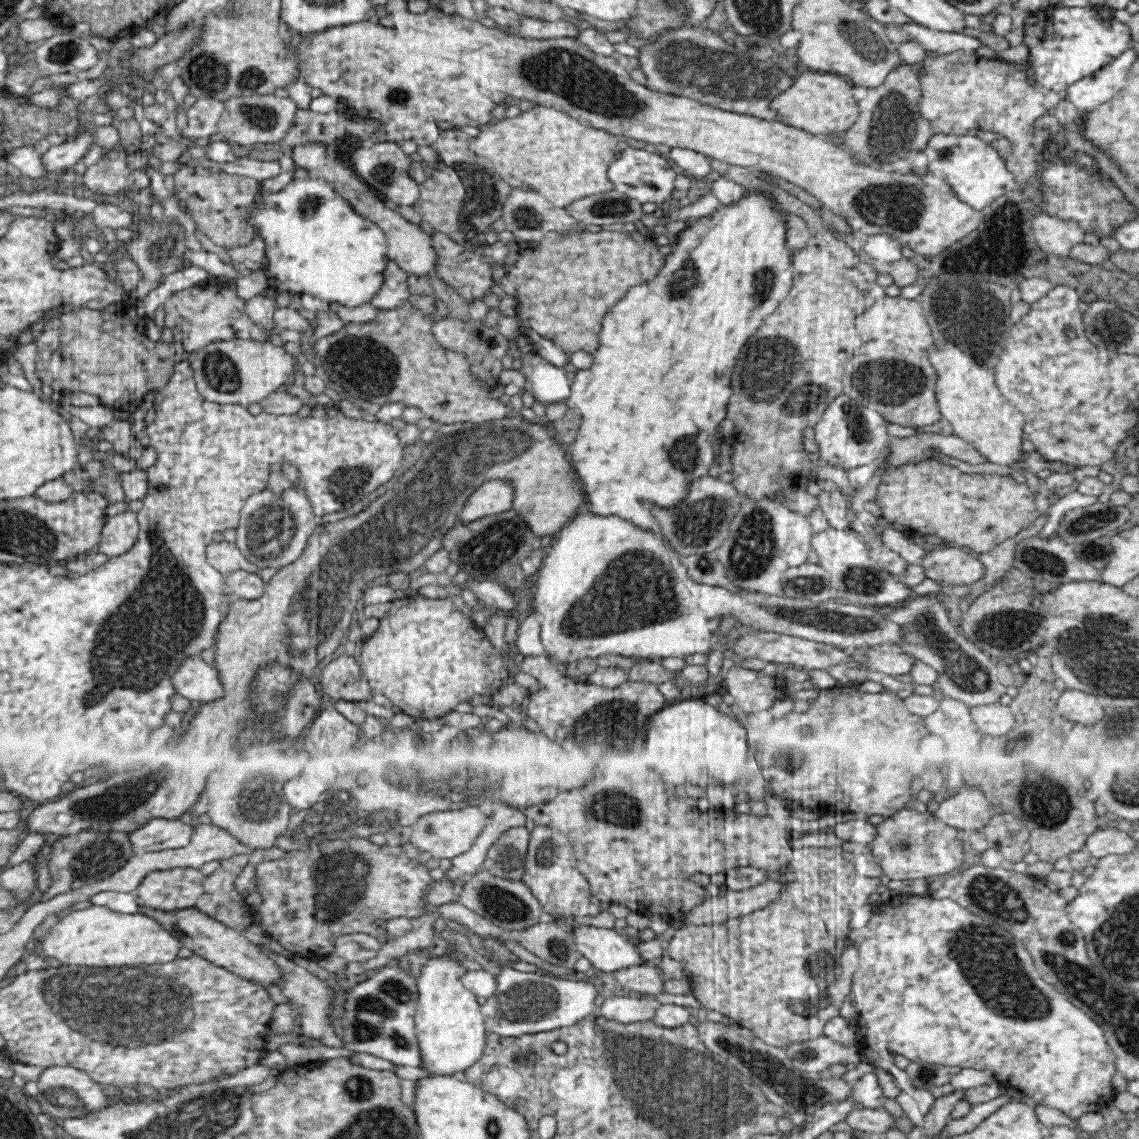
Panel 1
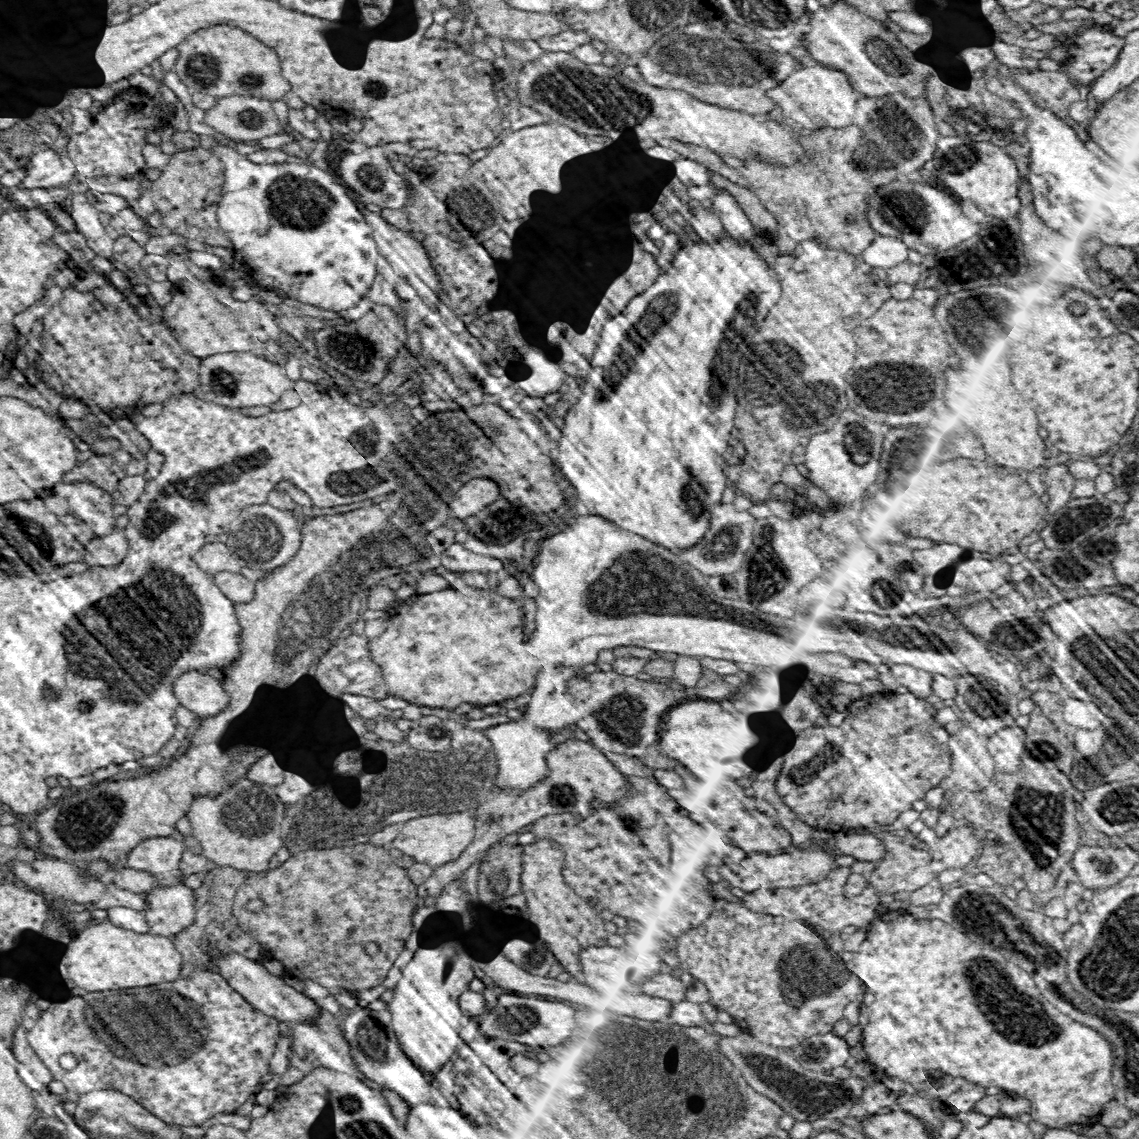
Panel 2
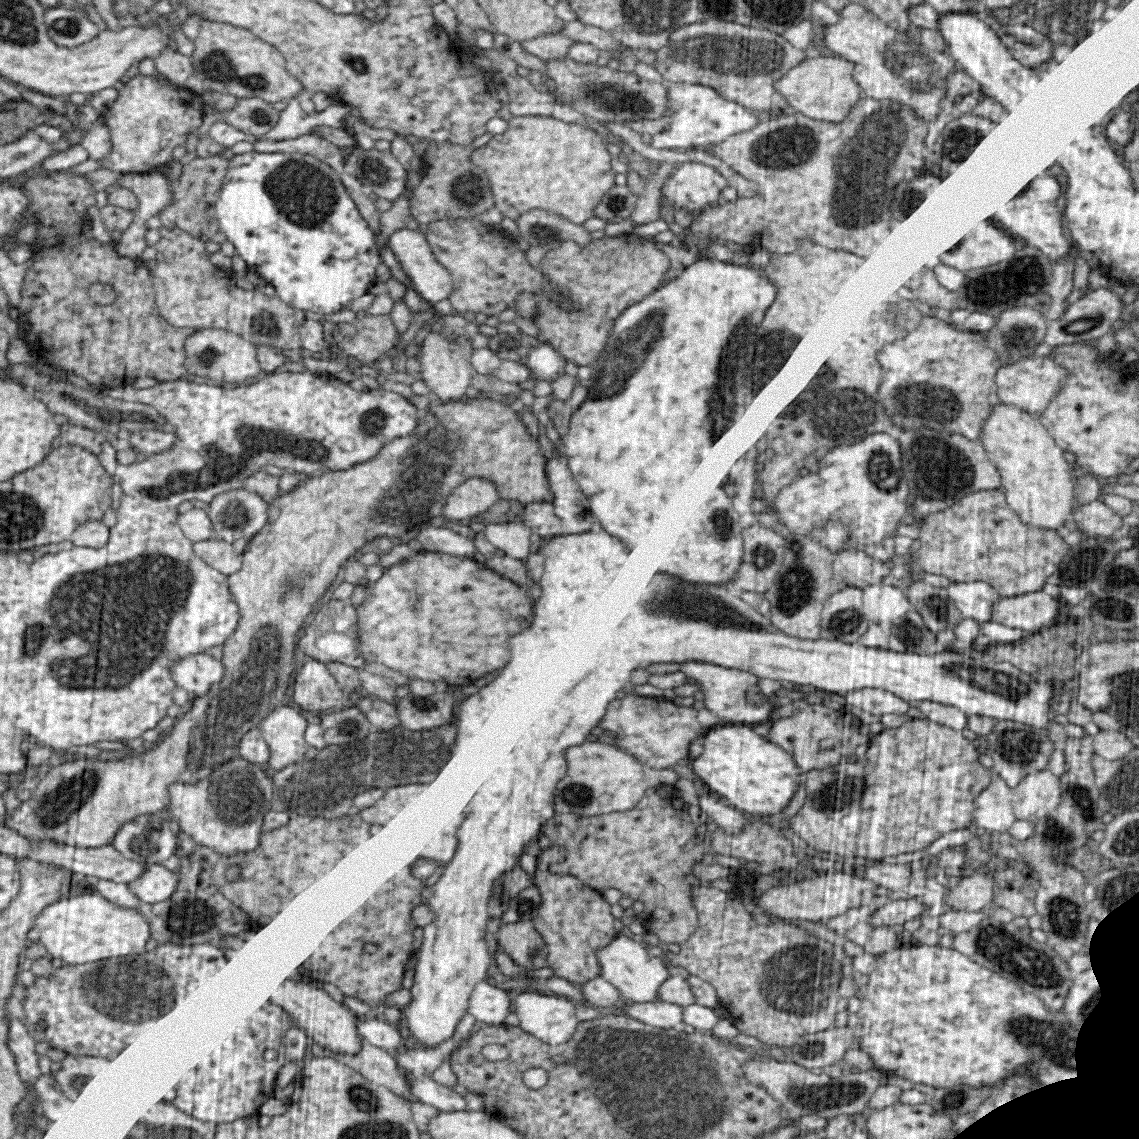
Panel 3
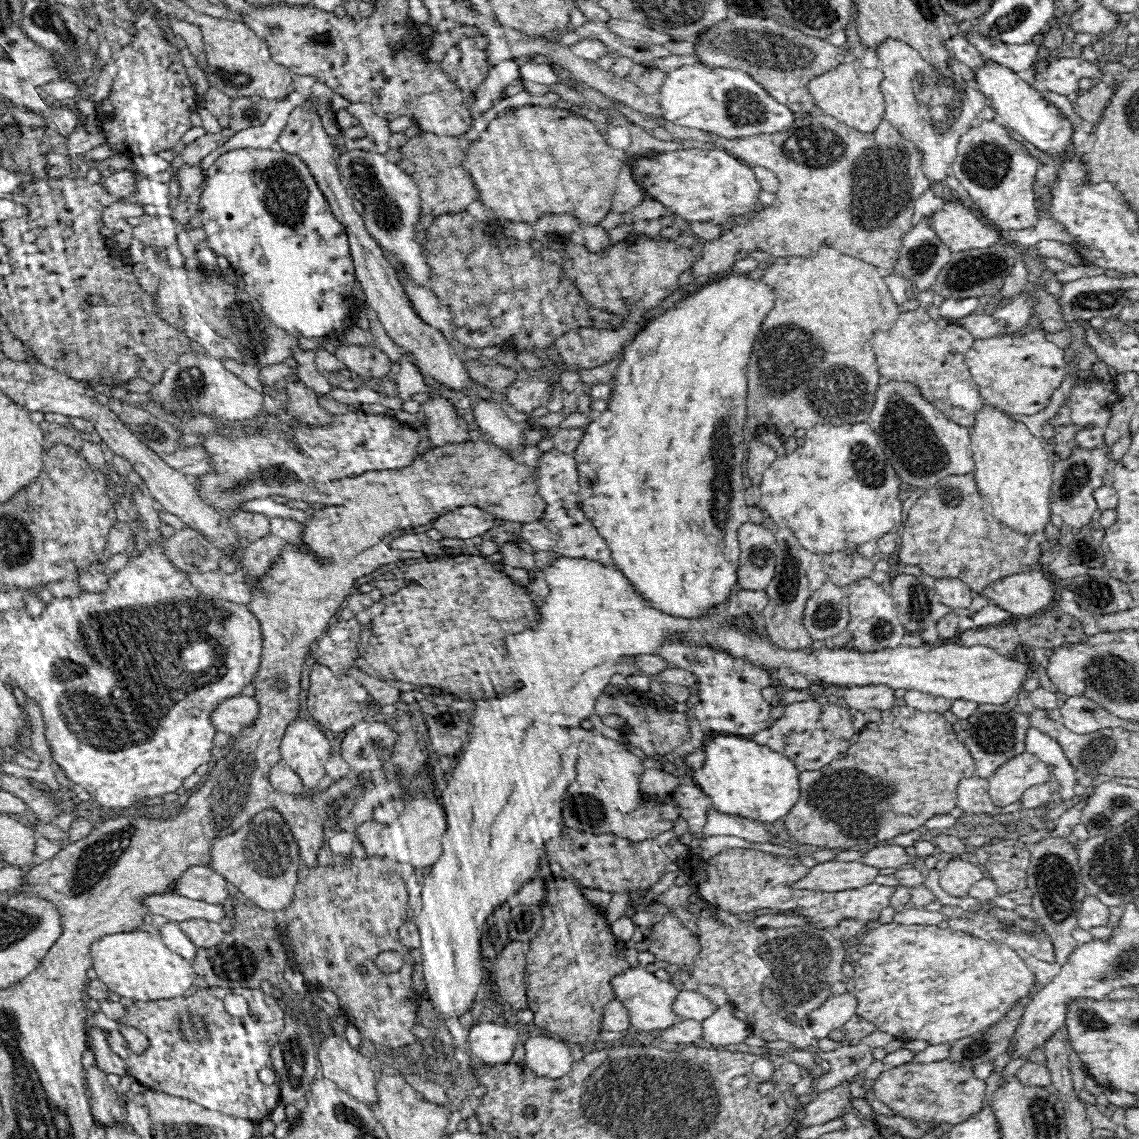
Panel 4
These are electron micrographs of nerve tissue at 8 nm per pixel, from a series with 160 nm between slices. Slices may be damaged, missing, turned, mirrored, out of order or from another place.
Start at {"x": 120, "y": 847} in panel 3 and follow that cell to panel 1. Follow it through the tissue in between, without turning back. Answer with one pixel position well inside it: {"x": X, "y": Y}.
{"x": 157, "y": 836}

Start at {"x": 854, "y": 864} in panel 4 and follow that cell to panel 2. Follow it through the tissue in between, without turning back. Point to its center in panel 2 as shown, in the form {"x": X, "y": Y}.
{"x": 800, "y": 869}

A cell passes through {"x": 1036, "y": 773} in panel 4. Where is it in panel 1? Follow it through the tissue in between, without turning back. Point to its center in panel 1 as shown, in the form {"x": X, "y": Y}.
{"x": 995, "y": 720}

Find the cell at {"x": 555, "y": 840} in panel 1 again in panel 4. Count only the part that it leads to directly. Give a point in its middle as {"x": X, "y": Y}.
{"x": 572, "y": 965}

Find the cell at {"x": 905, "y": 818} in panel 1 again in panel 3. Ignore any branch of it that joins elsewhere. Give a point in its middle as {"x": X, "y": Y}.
{"x": 896, "y": 913}

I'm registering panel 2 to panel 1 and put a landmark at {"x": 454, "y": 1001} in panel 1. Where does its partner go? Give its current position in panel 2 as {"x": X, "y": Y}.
{"x": 430, "y": 1017}

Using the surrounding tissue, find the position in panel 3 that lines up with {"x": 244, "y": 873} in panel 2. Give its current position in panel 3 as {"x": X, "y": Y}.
{"x": 221, "y": 840}

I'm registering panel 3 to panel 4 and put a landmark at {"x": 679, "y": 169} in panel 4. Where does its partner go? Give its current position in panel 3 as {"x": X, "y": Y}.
{"x": 664, "y": 179}

